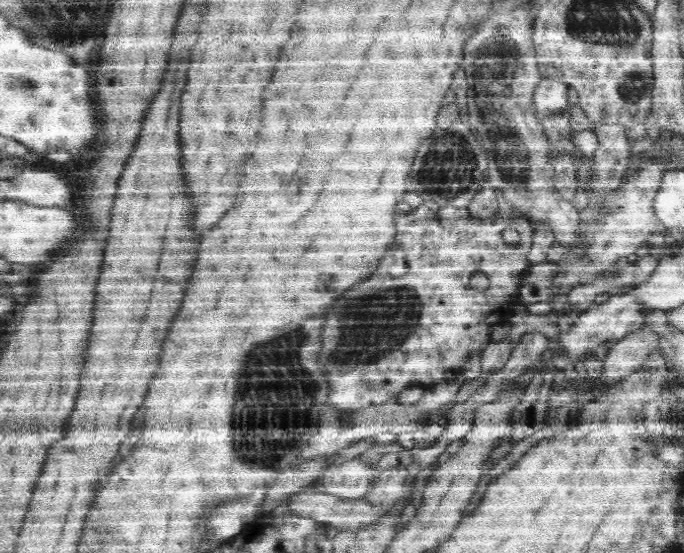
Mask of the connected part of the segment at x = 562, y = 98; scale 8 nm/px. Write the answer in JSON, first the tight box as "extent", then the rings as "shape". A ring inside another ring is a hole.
{"extent":[534,78,569,121],"shape":[[[544,78],[534,94],[534,102],[538,106],[537,117],[543,121],[550,114],[558,114],[569,111],[568,105],[568,84],[552,80],[552,78]]]}

